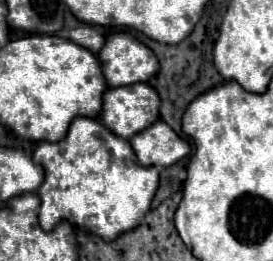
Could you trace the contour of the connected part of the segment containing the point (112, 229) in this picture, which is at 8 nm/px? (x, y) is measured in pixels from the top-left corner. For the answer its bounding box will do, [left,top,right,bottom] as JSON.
[33,116,159,242]

